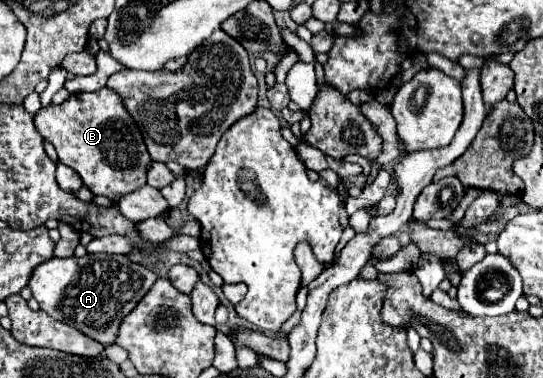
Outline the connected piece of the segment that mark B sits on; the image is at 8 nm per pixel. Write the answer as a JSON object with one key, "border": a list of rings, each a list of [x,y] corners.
{"border":[[[111,87],[93,93],[75,93],[61,105],[51,103],[39,109],[35,127],[43,139],[53,143],[59,161],[75,169],[95,195],[119,201],[123,195],[129,195],[147,183],[151,165],[149,151],[141,131],[125,109],[123,97],[117,91],[111,91]]]}

